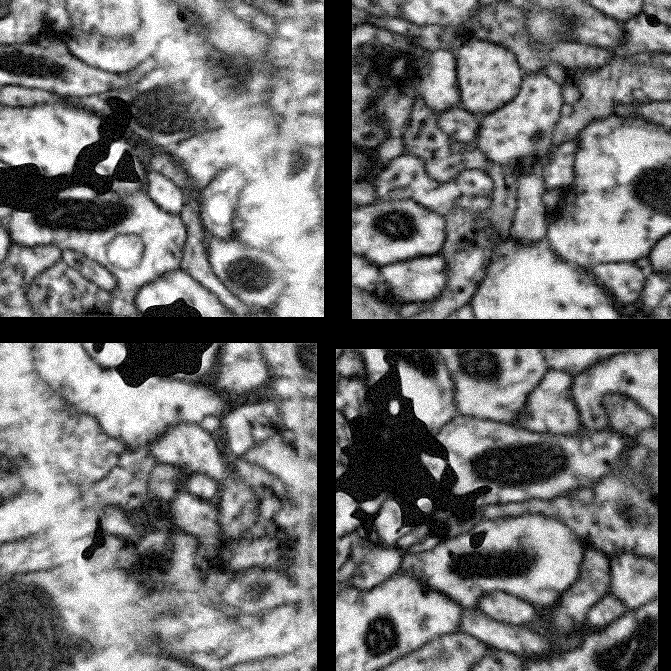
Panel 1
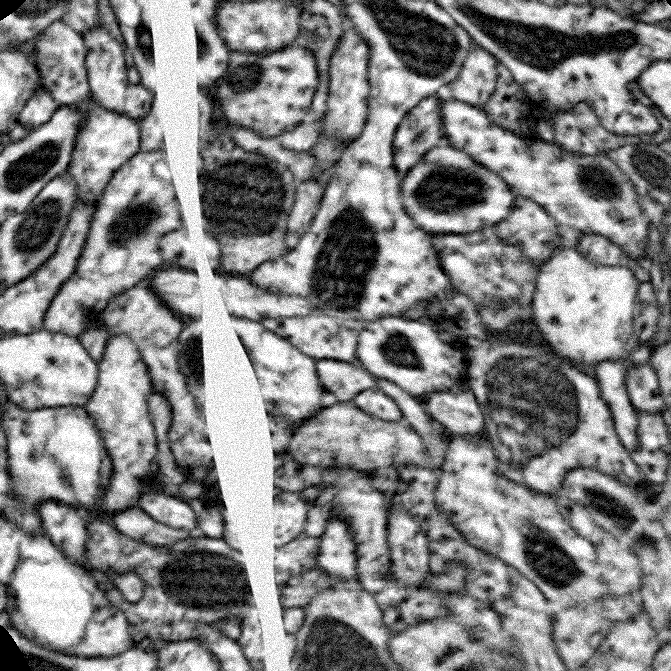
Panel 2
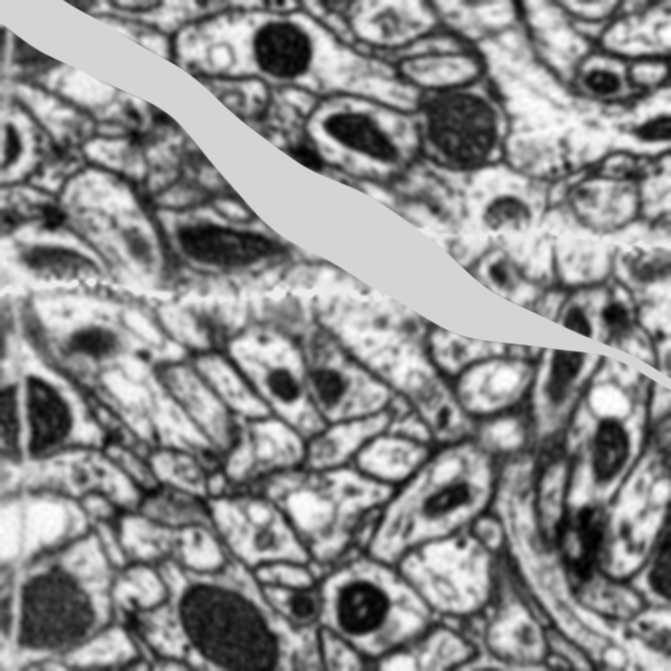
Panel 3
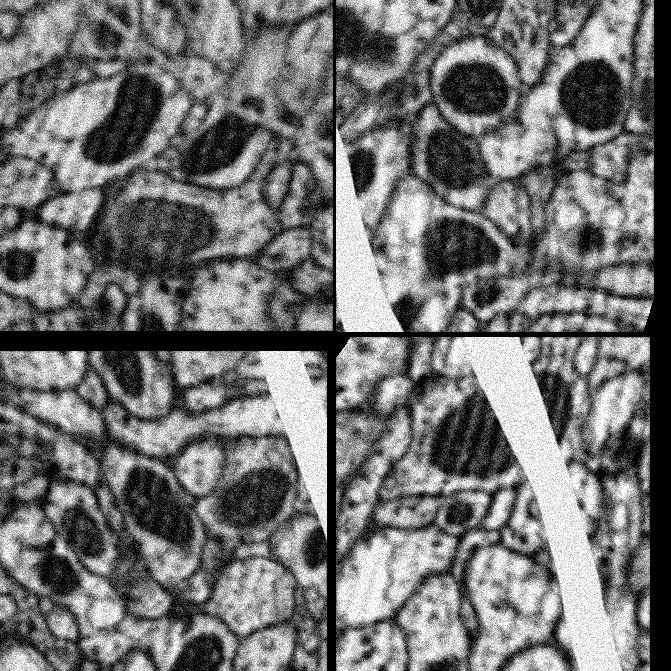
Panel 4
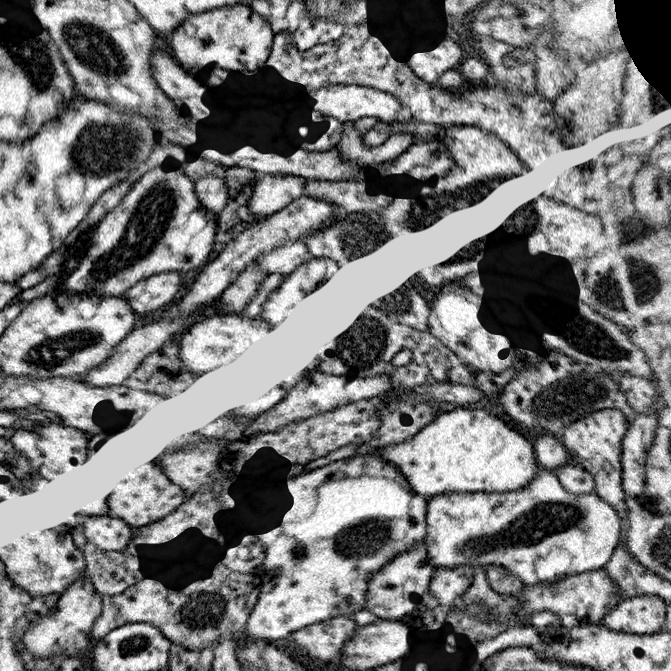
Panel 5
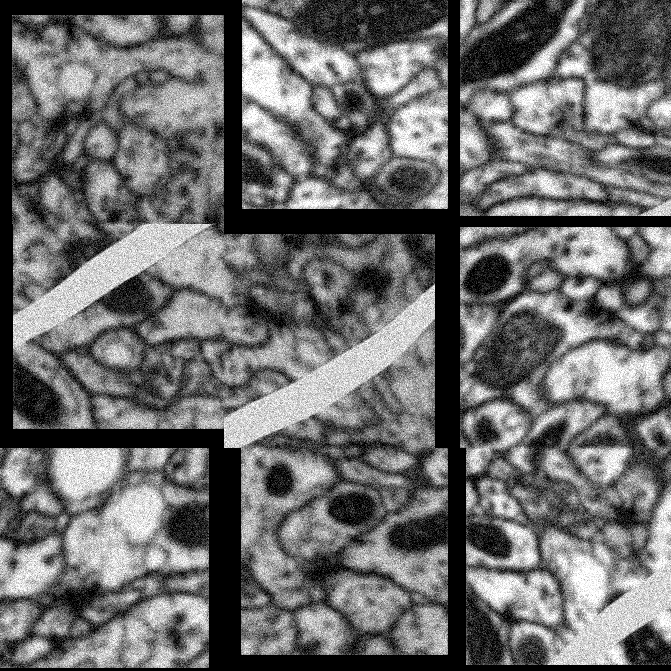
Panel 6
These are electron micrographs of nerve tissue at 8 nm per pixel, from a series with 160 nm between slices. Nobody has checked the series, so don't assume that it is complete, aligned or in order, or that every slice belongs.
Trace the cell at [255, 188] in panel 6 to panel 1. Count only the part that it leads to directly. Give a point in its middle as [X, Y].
[99, 275]

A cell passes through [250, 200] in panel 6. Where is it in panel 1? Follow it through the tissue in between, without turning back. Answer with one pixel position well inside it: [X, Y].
[60, 293]

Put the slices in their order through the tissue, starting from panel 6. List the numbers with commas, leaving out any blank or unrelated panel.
6, 1, 5, 3, 4, 2

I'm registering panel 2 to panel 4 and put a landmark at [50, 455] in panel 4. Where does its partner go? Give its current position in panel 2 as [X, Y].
[18, 285]

